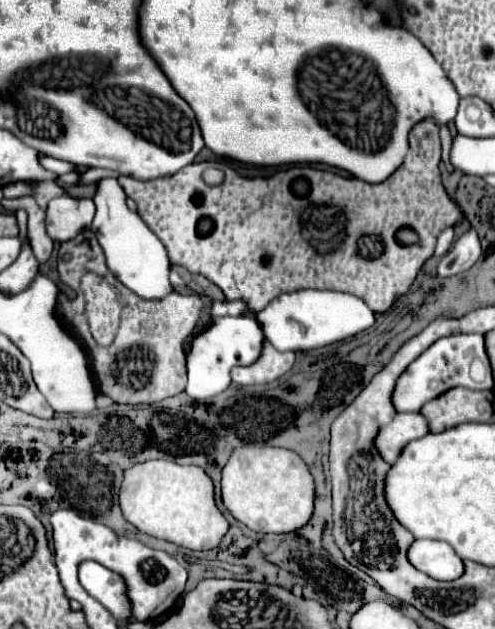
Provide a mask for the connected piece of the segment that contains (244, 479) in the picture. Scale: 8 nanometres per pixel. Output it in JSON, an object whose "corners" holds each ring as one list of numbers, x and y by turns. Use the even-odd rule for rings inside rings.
{"corners":[[268,445,234,449,222,469,222,499,230,513,252,531,292,533,302,529,314,513,314,479,304,459,290,451]]}

